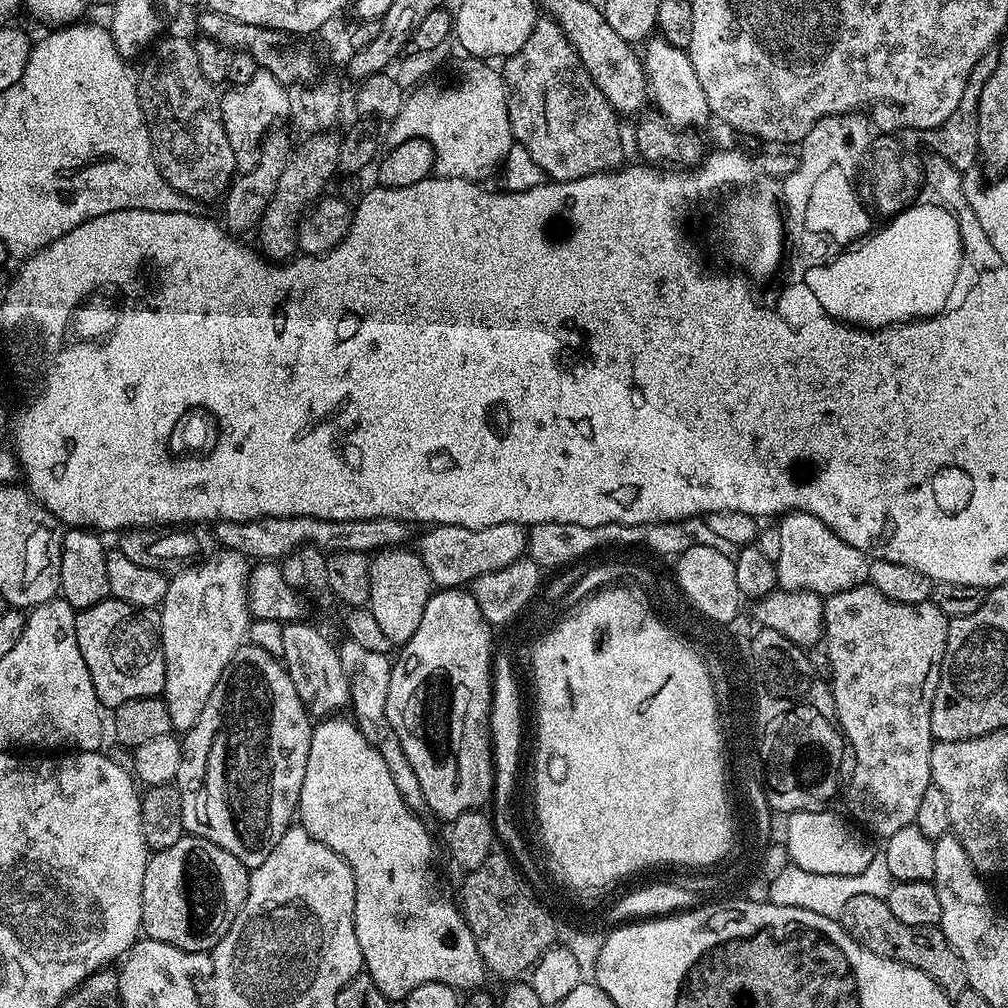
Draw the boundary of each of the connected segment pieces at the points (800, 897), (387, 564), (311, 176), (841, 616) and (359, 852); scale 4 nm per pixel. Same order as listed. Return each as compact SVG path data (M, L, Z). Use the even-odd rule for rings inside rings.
M878 854L866 866L863 876L835 876L834 874L814 874L810 870L802 870L790 863L778 878L767 885L767 899L778 906L794 906L802 910L814 910L823 916L839 917L840 911L858 894L865 892L871 896L887 897L893 886L890 866L886 866L883 855Z
M404 546L385 548L375 553L368 565L370 594L366 607L372 611L378 627L392 646L407 645L414 638L414 630L418 630L418 622L422 622L422 614L426 614L426 602L430 595L426 566L415 551L408 550Z
M331 131L309 135L301 140L301 144L299 141L293 147L288 160L284 163L282 178L278 178L274 198L270 206L266 206L264 217L258 225L259 251L272 262L287 262L297 255L297 227L308 209L325 195L324 187L331 182L332 175L337 175L338 172L340 141Z
M867 582L829 596L824 602L822 648L830 658L830 687L840 729L844 732L851 759L852 756L856 759L852 777L849 780L847 777L843 789L844 800L848 803L847 815L861 829L869 828L879 838L898 834L902 826L915 821L922 794L932 783L930 754L934 741L930 730L930 710L934 702L934 690L940 681L948 622L949 618L931 602L894 602Z
M324 718L313 727L310 738L310 758L306 758L306 778L302 782L302 794L300 795L300 806L298 809L298 820L302 827L308 831L318 842L330 846L341 858L352 868L352 877L356 883L356 899L354 901L354 923L358 934L358 946L362 950L364 968L370 978L374 978L374 986L378 986L380 993L393 1002L403 1001L405 996L410 994L410 990L415 990L417 986L422 986L422 982L446 982L451 988L457 990L476 990L486 977L486 969L482 958L476 949L474 934L470 934L470 926L464 921L464 914L455 903L440 897L440 892L436 889L436 876L432 873L432 836L428 833L426 825L420 821L421 817L412 812L410 806L403 801L403 796L399 794L394 786L394 781L390 778L390 773L386 770L386 764L378 750L374 748L363 737L360 727L351 719L344 718Z

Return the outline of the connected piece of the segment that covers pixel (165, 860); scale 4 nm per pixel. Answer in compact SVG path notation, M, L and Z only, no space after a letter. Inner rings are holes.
M186 834L174 846L148 857L146 874L142 874L143 935L187 952L211 953L224 943L232 923L245 911L249 887L249 868L230 850L222 850L222 846L201 836Z

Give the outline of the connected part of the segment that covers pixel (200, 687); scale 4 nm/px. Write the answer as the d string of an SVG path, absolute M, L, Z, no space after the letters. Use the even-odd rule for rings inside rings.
M220 550L191 566L181 567L176 574L176 577L173 575L169 579L166 598L158 609L158 627L166 670L162 699L166 710L170 712L173 729L183 734L192 729L194 722L198 722L198 714L202 714L206 698L210 698L214 686L218 686L218 678L222 678L230 658L234 658L241 644L245 643L250 627L248 615L250 560L242 553Z

